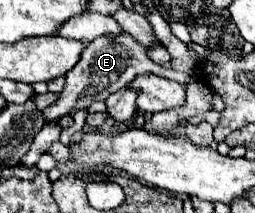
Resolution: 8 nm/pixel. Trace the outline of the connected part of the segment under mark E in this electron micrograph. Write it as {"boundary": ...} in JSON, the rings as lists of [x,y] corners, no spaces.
{"boundary":[[[121,32],[117,36],[101,36],[101,38],[89,42],[89,46],[83,50],[79,62],[73,66],[71,72],[67,72],[67,84],[65,84],[63,92],[59,94],[59,100],[43,110],[45,120],[57,122],[61,116],[69,114],[71,110],[87,110],[89,104],[93,104],[97,100],[107,100],[109,94],[117,92],[119,88],[125,88],[137,74],[143,74],[143,72],[155,72],[161,77],[180,84],[199,82],[199,79],[193,74],[161,68],[161,65],[155,64],[147,56],[145,46],[127,32]]]}

